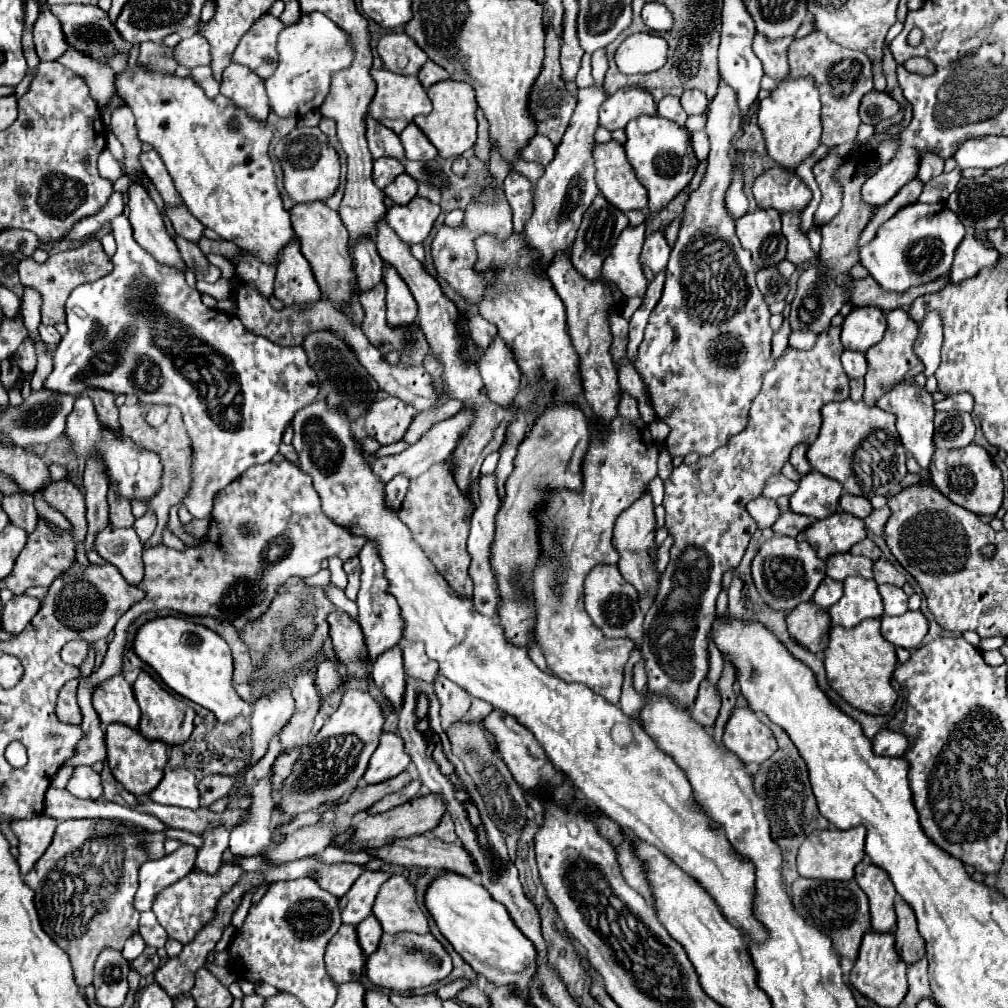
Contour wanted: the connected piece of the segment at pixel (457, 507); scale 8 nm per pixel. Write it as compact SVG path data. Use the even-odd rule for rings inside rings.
M447 462L435 464L435 468L429 468L423 476L411 480L407 496L403 500L403 506L399 510L399 520L411 528L411 534L415 536L415 542L431 556L431 562L435 568L439 568L441 576L451 584L453 590L457 590L461 596L467 596L471 600L473 596L473 582L467 574L469 570L469 554L467 554L467 536L469 536L469 504L459 492L451 466Z

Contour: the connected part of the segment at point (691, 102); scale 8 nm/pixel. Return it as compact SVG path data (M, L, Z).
M687 90L681 96L681 106L689 116L703 114L707 110L707 104L709 104L709 100L701 90Z

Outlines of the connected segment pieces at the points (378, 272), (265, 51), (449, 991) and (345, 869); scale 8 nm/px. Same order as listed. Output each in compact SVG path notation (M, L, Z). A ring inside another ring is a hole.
M371 238L361 240L353 248L353 260L355 260L355 274L359 282L359 292L369 292L383 280L383 260L377 254L375 242Z
M263 14L251 30L241 38L239 46L233 52L233 62L245 64L263 80L273 74L277 68L277 36L283 30L279 18L271 14Z
M453 980L449 984L443 984L439 990L437 990L437 996L441 1000L447 1000L447 998L457 998L457 994L469 986L475 986L473 980Z
M229 849L225 850L225 854L222 857L223 862L235 862L239 866L243 866L247 872L263 872L265 880L271 884L271 882L279 882L279 880L295 880L295 878L301 878L301 876L311 876L317 880L317 884L331 892L333 896L341 898L351 886L353 882L361 876L361 872L365 872L365 868L361 864L349 864L349 862L337 862L337 864L325 864L325 862L319 862L315 856L305 856L305 858L299 858L299 860L293 860L293 862L287 862L287 864L267 864L267 858L265 856L251 856L251 858L238 858L234 857Z

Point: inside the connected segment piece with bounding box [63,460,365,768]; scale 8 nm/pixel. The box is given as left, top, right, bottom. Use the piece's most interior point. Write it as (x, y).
(227, 575)

